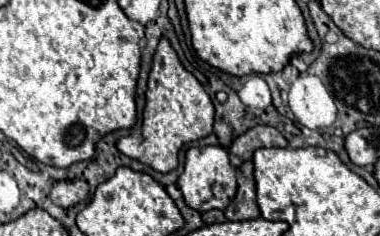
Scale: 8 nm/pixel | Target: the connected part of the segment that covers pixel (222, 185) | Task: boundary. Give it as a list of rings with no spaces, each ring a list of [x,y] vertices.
[[[222,146],[190,148],[186,152],[184,172],[178,178],[178,188],[182,190],[186,204],[198,212],[206,212],[214,208],[224,210],[236,194],[236,172],[228,160],[228,152]]]

